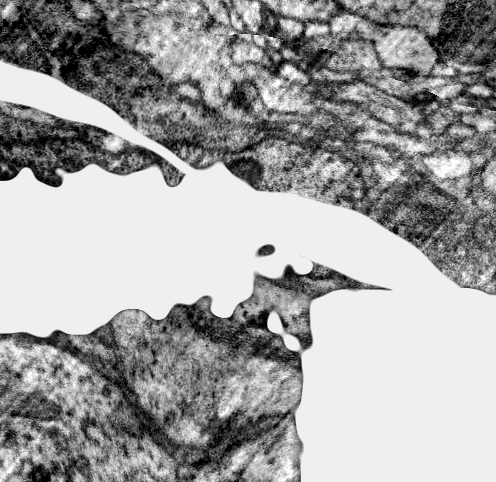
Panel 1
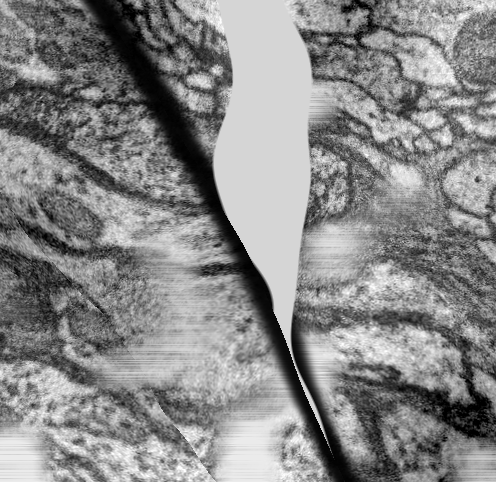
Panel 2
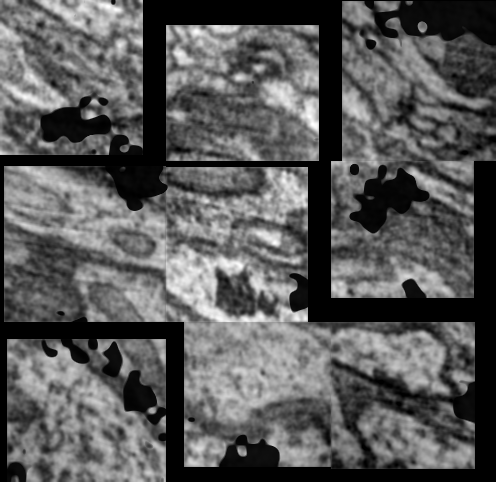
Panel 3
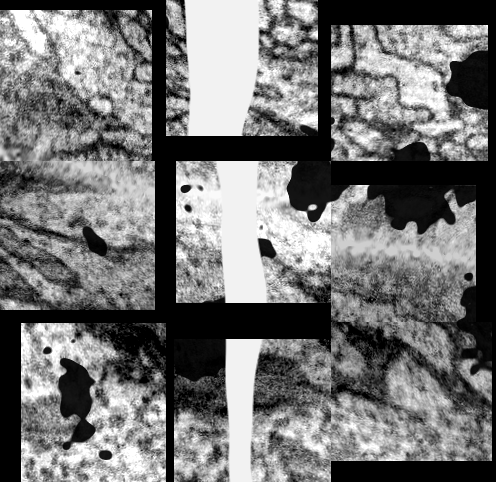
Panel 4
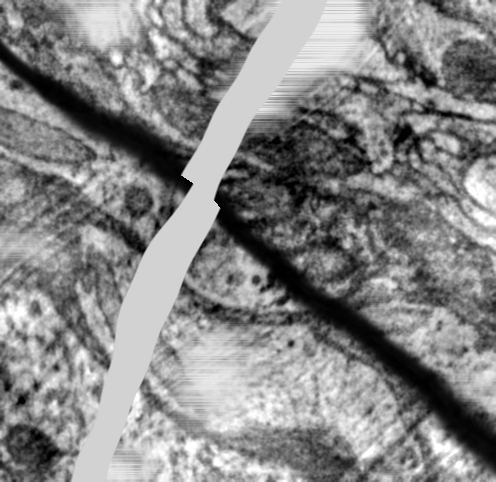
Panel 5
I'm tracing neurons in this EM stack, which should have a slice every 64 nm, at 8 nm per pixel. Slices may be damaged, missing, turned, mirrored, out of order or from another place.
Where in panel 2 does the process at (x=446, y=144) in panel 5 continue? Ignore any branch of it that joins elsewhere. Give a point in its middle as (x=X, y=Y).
(x=443, y=137)

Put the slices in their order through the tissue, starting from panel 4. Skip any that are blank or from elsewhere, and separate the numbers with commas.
4, 1, 2, 3, 5

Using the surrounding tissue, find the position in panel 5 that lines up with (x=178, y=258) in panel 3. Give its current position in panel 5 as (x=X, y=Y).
(x=226, y=253)

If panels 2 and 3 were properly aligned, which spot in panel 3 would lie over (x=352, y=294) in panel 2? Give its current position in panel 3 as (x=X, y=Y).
(x=356, y=283)

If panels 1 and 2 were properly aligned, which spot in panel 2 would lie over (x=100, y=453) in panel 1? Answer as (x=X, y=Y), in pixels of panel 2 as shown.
(x=83, y=451)

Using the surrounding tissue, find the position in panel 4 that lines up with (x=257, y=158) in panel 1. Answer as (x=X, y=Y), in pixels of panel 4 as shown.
(x=171, y=128)

